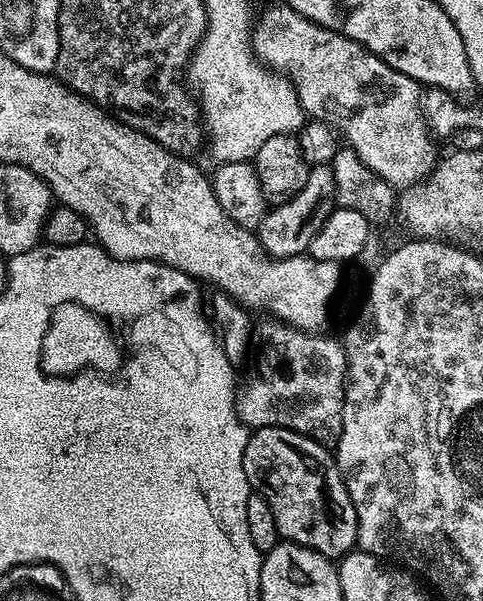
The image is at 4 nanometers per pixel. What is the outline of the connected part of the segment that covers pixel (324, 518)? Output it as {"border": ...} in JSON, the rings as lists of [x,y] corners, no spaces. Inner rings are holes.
{"border":[[[259,427],[246,442],[242,458],[244,473],[256,494],[268,501],[268,509],[272,509],[272,517],[276,517],[276,529],[285,542],[299,543],[301,547],[337,561],[355,550],[358,541],[358,518],[352,497],[344,493],[346,485],[338,483],[334,483],[334,491],[326,495],[322,487],[322,473],[308,469],[294,447],[304,453],[312,451],[312,461],[320,461],[320,465],[328,465],[328,469],[338,465],[329,446],[289,431],[287,427]]]}

